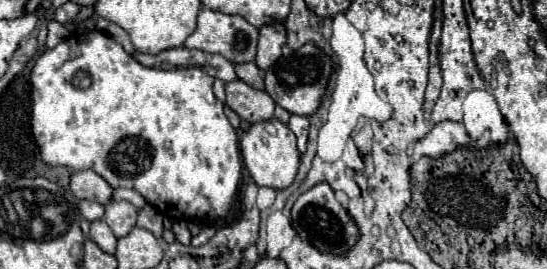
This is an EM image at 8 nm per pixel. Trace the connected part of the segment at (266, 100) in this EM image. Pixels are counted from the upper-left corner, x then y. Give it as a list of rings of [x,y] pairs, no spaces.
[[[233,80],[227,82],[225,92],[227,92],[227,104],[239,114],[239,118],[251,124],[273,118],[275,102],[265,90],[253,88],[241,80]]]

